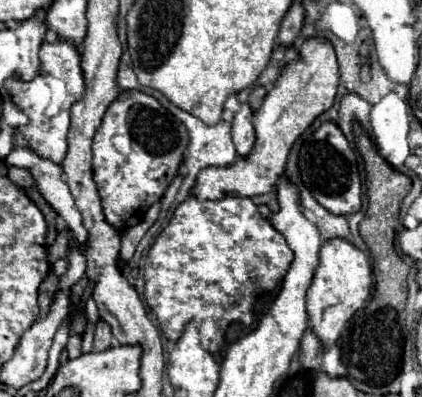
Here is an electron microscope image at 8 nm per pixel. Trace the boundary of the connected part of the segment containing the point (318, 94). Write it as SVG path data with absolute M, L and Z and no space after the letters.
M320 36L304 38L300 46L300 56L282 68L274 88L266 94L264 86L256 86L248 96L248 104L254 110L252 122L256 128L256 142L250 154L244 158L238 156L238 160L230 166L202 168L196 184L190 190L192 196L196 196L198 200L218 200L226 194L252 198L272 192L284 174L284 164L294 140L314 122L316 116L320 116L334 104L336 86L338 62L330 40Z

